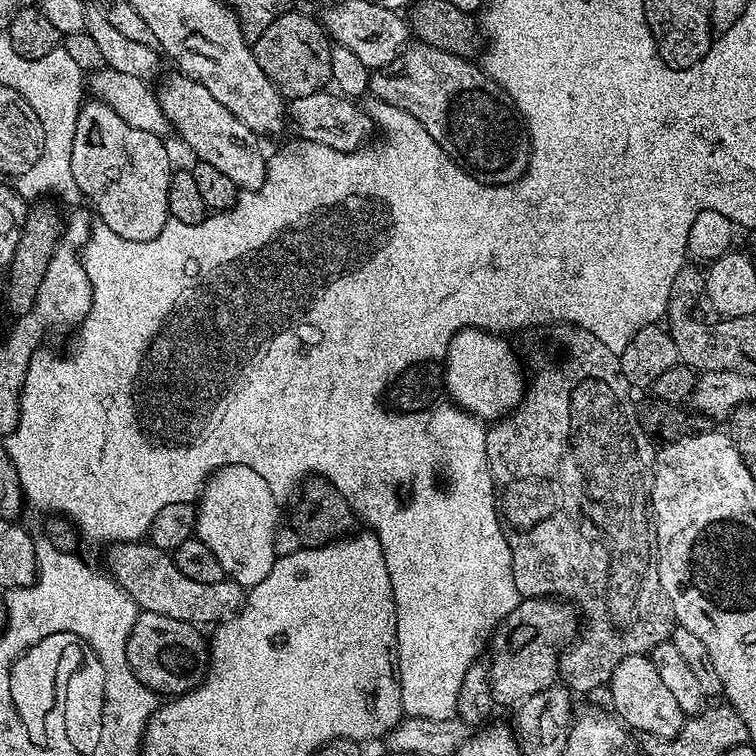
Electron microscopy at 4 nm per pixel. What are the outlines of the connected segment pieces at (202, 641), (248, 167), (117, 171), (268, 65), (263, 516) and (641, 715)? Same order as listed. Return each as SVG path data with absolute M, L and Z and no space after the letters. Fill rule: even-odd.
M140 612L133 619L132 629L126 642L126 658L130 662L130 670L150 691L164 698L183 696L191 688L197 688L208 671L209 641L203 636L201 629L195 624L178 622L178 618L166 618L166 614Z
M183 74L175 75L156 92L171 129L184 139L185 146L196 155L199 163L222 170L222 174L226 174L226 178L230 178L237 189L260 188L268 169L266 152L260 149L261 137L252 132L246 122L234 118L234 114L230 114L230 110L226 110L226 106L222 106L222 102L218 102L218 98L214 98L206 86L202 86L202 82Z
M89 99L80 106L78 126L74 130L74 150L70 154L72 177L81 197L85 201L92 200L99 223L110 226L110 230L114 230L118 238L130 242L156 240L168 224L168 191L174 165L168 157L168 148L164 143L161 137L146 130L134 130L130 122L122 122L122 118L118 118L114 109L98 99Z
M295 10L284 12L274 18L274 22L270 22L270 26L266 26L260 37L251 41L251 45L258 66L262 66L262 74L266 74L280 95L289 101L323 92L329 87L334 44L315 15L307 16Z
M227 464L209 476L198 497L195 539L210 546L214 558L222 562L227 579L245 590L253 588L270 574L276 561L275 536L282 524L280 508L262 474L254 474L245 464Z
M647 655L631 656L618 662L610 681L611 688L612 704L617 712L615 715L629 729L637 733L654 734L664 740L670 740L680 733L686 714L678 706L678 701L670 695L670 690L662 683L662 677L658 675L658 670L654 670Z

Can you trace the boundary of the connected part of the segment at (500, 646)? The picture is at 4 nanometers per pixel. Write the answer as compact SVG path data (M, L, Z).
M533 596L521 599L519 606L510 610L510 614L496 627L490 637L492 660L488 664L488 677L492 683L492 697L497 705L512 704L519 706L523 700L553 687L557 683L560 670L560 654L576 639L582 620L573 605L559 598Z

